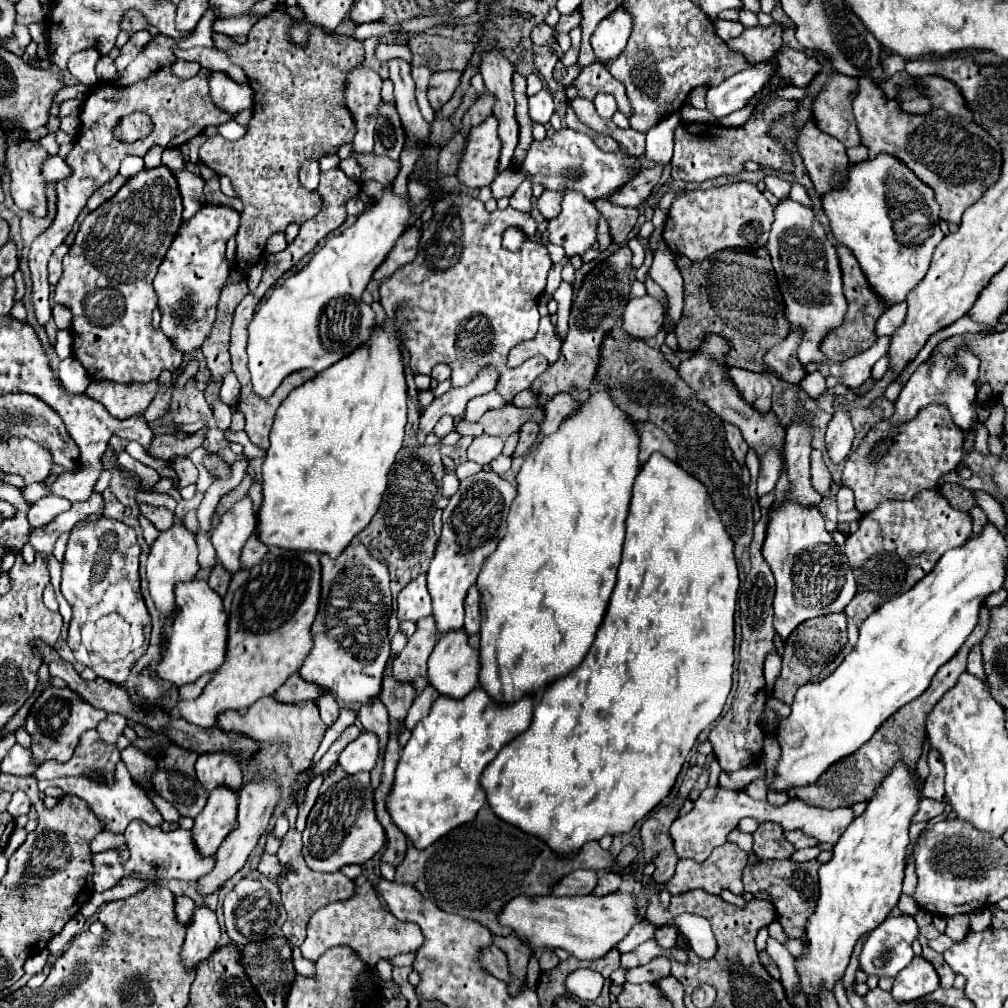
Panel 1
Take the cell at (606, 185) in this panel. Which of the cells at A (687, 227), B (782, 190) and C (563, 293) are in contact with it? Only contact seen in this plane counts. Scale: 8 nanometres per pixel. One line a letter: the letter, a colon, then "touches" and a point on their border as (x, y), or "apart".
A: apart
B: apart
C: apart

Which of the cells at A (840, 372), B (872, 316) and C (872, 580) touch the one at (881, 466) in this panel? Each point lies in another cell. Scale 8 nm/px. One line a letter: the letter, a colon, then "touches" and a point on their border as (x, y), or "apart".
A: apart
B: apart
C: touches (899, 499)

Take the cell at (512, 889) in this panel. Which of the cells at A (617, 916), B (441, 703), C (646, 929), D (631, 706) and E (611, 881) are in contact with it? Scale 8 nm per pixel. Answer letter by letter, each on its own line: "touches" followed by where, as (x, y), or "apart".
A: touches (509, 901)
B: touches (448, 832)
C: apart
D: touches (522, 830)
E: touches (615, 873)

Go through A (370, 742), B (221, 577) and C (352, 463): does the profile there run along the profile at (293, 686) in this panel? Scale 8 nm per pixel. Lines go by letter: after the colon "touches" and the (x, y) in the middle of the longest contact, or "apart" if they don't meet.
A: apart
B: apart
C: apart

